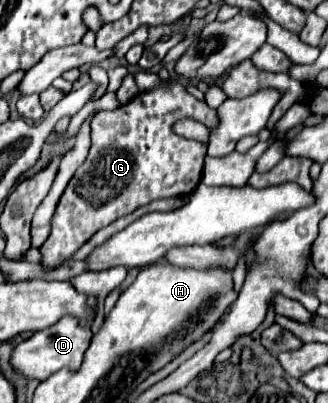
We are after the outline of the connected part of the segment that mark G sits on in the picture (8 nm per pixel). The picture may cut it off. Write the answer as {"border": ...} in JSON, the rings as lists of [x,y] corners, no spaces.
{"border":[[[160,69],[158,77],[158,87],[138,93],[132,101],[114,111],[94,115],[90,123],[92,147],[88,157],[64,189],[52,217],[52,233],[40,247],[44,269],[54,269],[64,263],[96,231],[112,221],[156,199],[190,195],[200,183],[208,143],[180,137],[172,131],[172,125],[180,119],[194,119],[212,131],[218,125],[216,111],[210,109],[206,101],[192,97],[166,69]]]}

